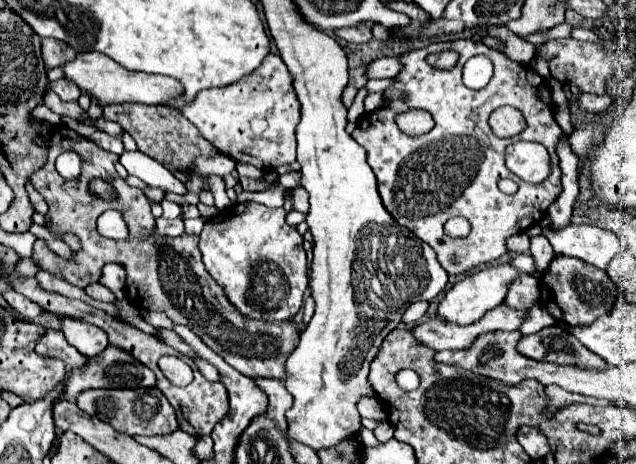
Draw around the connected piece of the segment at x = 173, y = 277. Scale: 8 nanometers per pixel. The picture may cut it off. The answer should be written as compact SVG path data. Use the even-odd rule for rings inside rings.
M65 125L51 127L47 143L47 163L35 175L31 175L31 181L49 205L49 211L45 215L45 229L55 237L61 237L65 233L79 237L81 249L73 251L71 259L63 259L53 253L43 239L37 239L31 259L37 263L39 271L47 271L84 289L99 281L101 267L105 263L119 263L127 271L127 299L137 309L165 311L171 321L187 325L195 335L203 339L209 349L221 355L243 375L285 381L285 363L289 359L289 353L299 343L299 327L293 321L255 321L241 315L239 309L227 299L225 289L219 287L219 283L203 267L201 251L197 247L197 235L153 237L155 217L151 215L151 203L141 189L129 187L119 177L119 173L115 171L117 161L119 155L97 147L91 139L79 135L77 131ZM67 149L73 149L83 157L81 175L71 181L63 179L55 169L55 159ZM93 177L109 181L115 187L119 199L99 201L95 197L89 197L89 193L85 191L89 191L89 181ZM101 209L117 209L123 213L131 235L129 241L115 241L99 235L95 221L101 215Z

